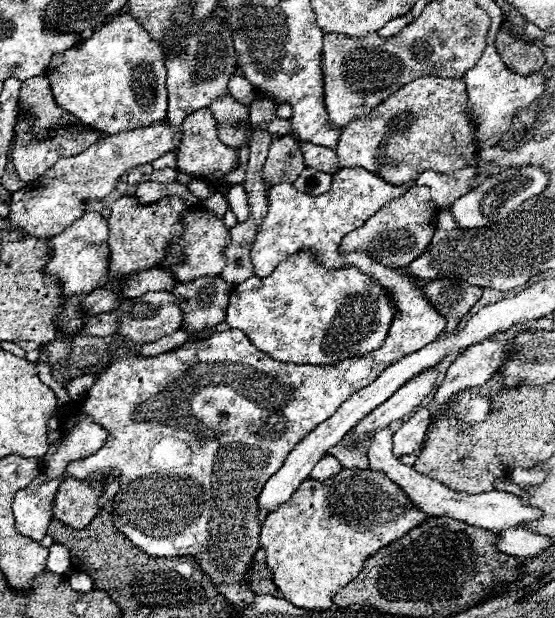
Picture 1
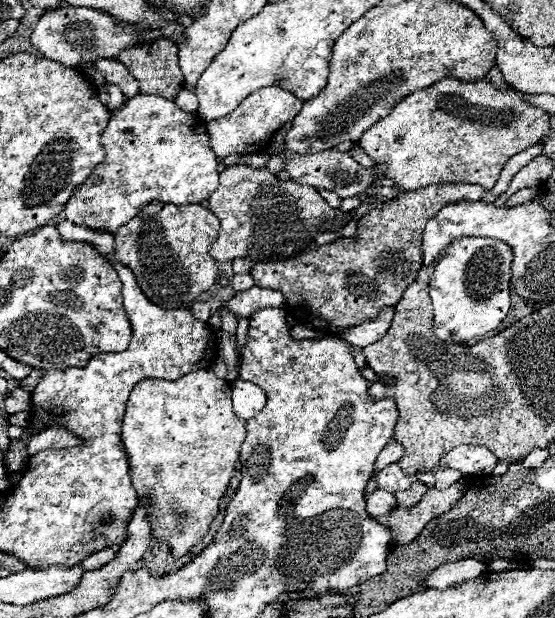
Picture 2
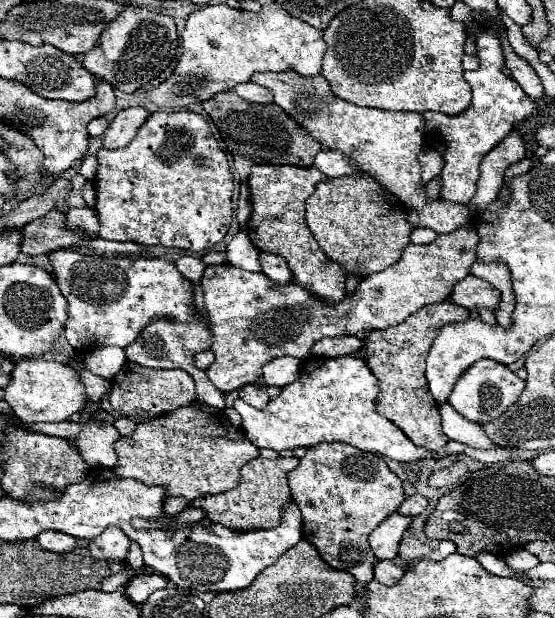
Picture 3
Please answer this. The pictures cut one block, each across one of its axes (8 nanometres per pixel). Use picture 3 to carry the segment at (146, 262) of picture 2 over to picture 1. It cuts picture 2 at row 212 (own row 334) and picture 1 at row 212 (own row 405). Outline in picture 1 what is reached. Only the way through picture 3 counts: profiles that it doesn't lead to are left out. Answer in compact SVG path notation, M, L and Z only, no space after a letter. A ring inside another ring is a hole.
M216 193L207 199L202 199L198 203L198 207L219 218L228 210L227 200L220 193Z

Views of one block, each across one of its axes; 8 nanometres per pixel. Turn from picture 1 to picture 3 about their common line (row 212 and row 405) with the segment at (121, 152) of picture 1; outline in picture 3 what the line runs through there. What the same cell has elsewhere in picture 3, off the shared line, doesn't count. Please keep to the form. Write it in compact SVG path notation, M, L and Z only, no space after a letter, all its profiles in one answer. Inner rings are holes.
M20 358L14 364L8 386L4 388L4 400L22 424L34 422L62 422L80 412L86 404L84 386L78 374L68 364L60 364L44 358Z

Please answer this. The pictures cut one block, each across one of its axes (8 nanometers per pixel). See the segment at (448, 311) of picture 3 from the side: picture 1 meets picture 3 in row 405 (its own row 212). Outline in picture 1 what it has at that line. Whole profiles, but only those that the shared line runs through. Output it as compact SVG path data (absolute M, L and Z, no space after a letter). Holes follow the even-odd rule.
M412 186L404 196L390 200L384 208L380 208L362 228L356 228L344 236L338 252L366 252L384 266L406 268L428 248L436 230L436 212L438 210L430 200L430 190L426 186Z

